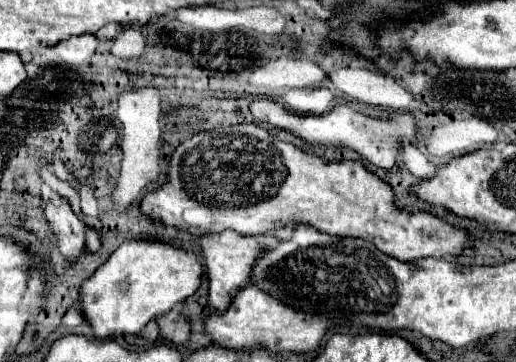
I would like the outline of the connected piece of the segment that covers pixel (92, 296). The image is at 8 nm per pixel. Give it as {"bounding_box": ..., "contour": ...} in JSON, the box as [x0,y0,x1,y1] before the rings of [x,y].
{"bounding_box":[80,239,202,339],"contour":[[[160,239],[124,241],[98,271],[84,281],[80,301],[86,321],[98,339],[138,333],[148,321],[168,313],[176,303],[196,293],[202,281],[200,259],[174,243]]]}

